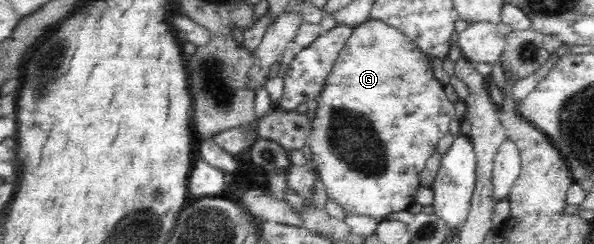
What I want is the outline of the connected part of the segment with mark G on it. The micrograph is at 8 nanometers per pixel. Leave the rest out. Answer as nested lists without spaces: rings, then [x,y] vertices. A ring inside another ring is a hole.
[[[369,18],[365,23],[353,29],[349,39],[338,53],[323,89],[315,99],[317,110],[315,111],[315,117],[311,119],[311,131],[307,145],[311,148],[311,155],[313,155],[313,161],[315,161],[315,165],[319,170],[322,185],[325,186],[327,199],[335,201],[349,216],[369,217],[379,222],[379,224],[391,217],[399,216],[403,211],[409,211],[413,207],[417,191],[421,187],[419,173],[423,171],[427,159],[436,151],[440,139],[446,133],[449,133],[449,124],[456,115],[456,107],[447,98],[445,86],[441,85],[432,74],[428,55],[420,51],[415,43],[409,40],[402,31],[391,27],[384,21]]]

